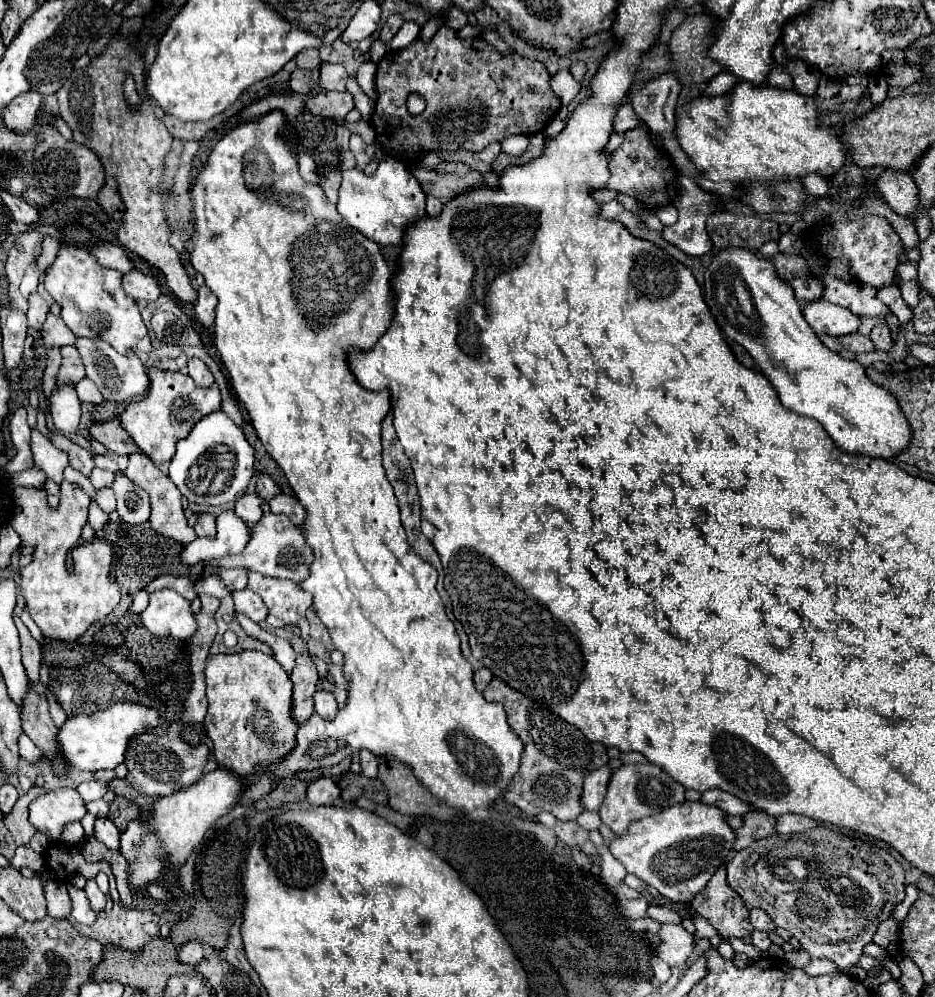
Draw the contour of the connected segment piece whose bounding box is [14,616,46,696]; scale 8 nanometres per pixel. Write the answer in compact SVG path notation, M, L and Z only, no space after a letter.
M16 616L14 618L16 622L16 628L20 632L20 642L22 642L22 662L24 662L24 668L26 668L26 674L38 682L38 692L42 696L46 696L46 690L38 678L38 672L40 672L40 644L32 638L30 630L24 626L24 622Z

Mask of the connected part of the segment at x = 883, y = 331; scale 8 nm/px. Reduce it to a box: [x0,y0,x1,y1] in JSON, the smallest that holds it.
[870,324,894,352]

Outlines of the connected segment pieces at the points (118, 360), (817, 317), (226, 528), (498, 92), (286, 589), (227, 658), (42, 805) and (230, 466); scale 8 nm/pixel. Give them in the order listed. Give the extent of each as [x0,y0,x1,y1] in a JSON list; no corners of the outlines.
[[74,336,148,402],[802,300,860,336],[180,510,250,564],[372,26,560,160],[248,570,312,626],[204,650,298,804],[30,788,86,840],[170,412,254,506]]

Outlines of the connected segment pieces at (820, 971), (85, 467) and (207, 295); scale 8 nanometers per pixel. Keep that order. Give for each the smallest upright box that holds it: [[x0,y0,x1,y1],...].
[[802,958,836,976],[50,432,94,476],[194,286,216,328]]

